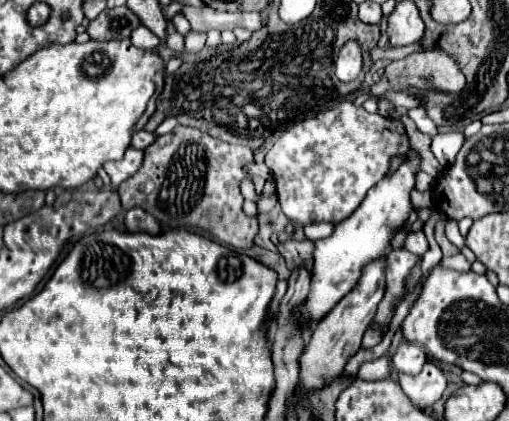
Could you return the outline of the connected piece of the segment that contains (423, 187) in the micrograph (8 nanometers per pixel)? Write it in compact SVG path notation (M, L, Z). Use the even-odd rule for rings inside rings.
M419 171L416 175L416 188L420 192L430 190L435 183L435 178L424 171Z

